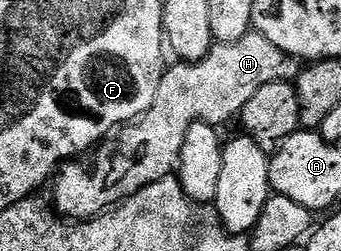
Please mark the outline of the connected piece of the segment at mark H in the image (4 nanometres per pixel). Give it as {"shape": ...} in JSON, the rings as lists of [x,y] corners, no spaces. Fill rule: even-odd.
{"shape":[[[250,32],[247,36],[243,36],[243,40],[235,40],[234,42],[217,42],[211,48],[211,52],[207,52],[207,56],[203,60],[198,62],[183,62],[178,61],[176,66],[168,67],[162,73],[161,83],[159,84],[159,92],[157,93],[157,99],[155,104],[151,104],[151,108],[147,113],[141,115],[135,122],[126,122],[124,126],[120,127],[116,131],[115,137],[110,136],[100,143],[99,150],[103,153],[109,154],[109,178],[105,175],[105,170],[101,166],[73,166],[77,164],[69,164],[60,171],[57,181],[63,185],[57,190],[57,202],[55,201],[55,210],[60,217],[66,220],[72,220],[78,224],[82,222],[88,222],[91,218],[96,218],[98,214],[104,214],[106,210],[110,209],[114,204],[124,202],[130,194],[139,192],[143,188],[147,188],[147,184],[155,184],[155,180],[163,180],[170,177],[176,171],[177,167],[181,165],[181,153],[183,152],[183,140],[187,136],[187,132],[191,128],[191,124],[196,122],[206,122],[212,126],[221,128],[224,127],[224,122],[229,122],[240,115],[241,109],[247,104],[247,100],[251,100],[251,96],[255,96],[255,92],[259,92],[259,88],[263,88],[263,84],[275,84],[276,82],[293,82],[299,75],[301,75],[303,69],[302,59],[293,58],[290,54],[285,54],[279,48],[275,48],[275,44],[271,44],[271,40],[267,40],[267,36],[256,32]]]}

